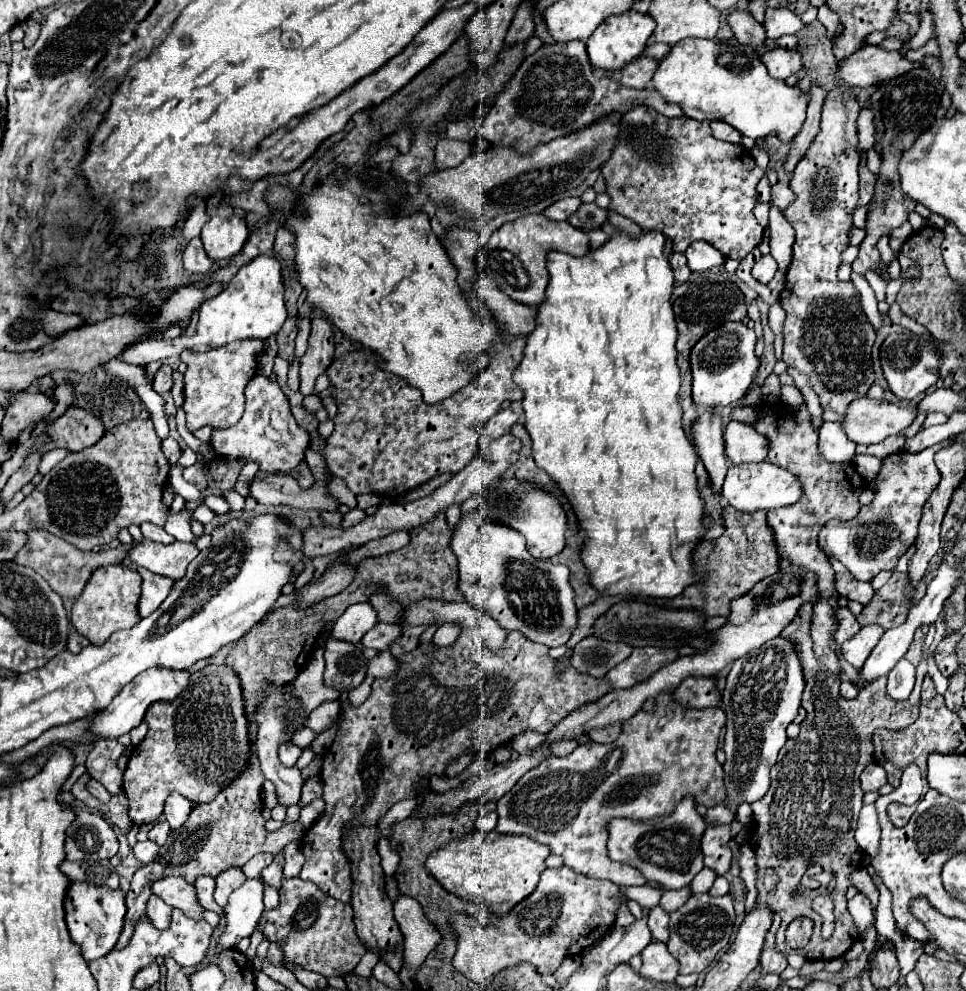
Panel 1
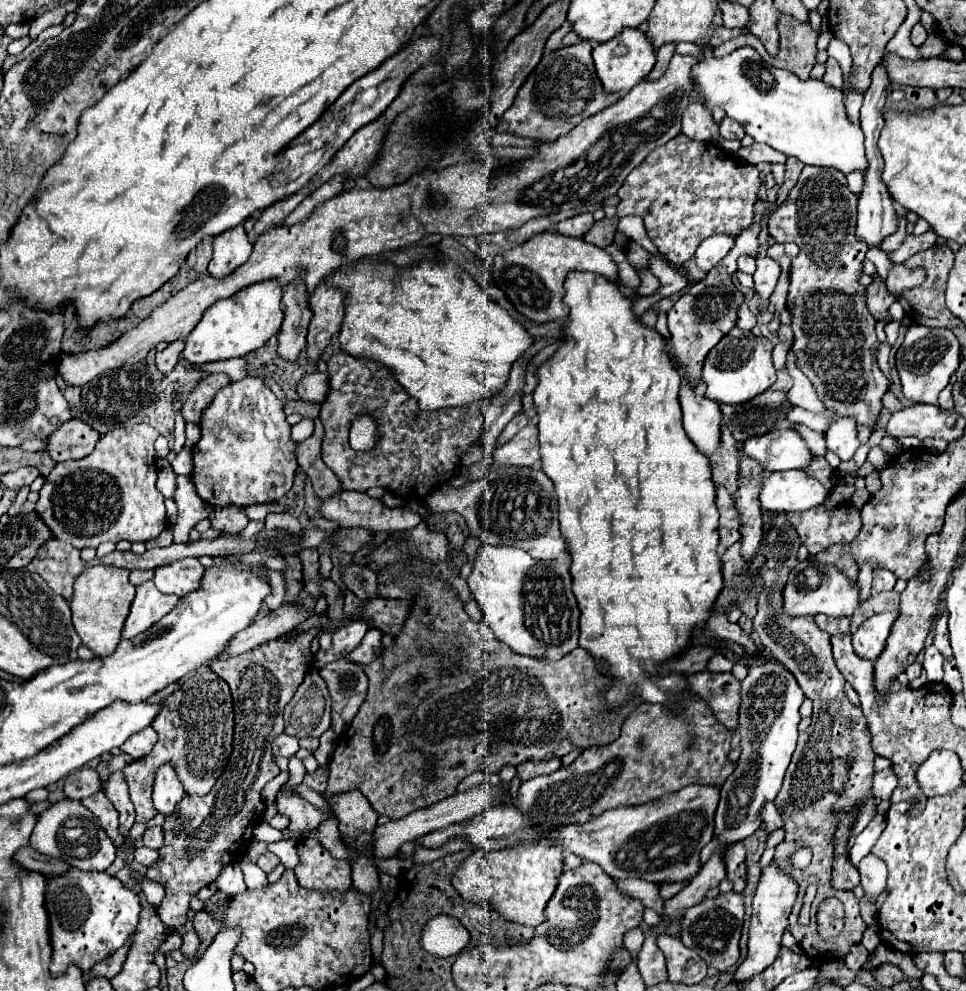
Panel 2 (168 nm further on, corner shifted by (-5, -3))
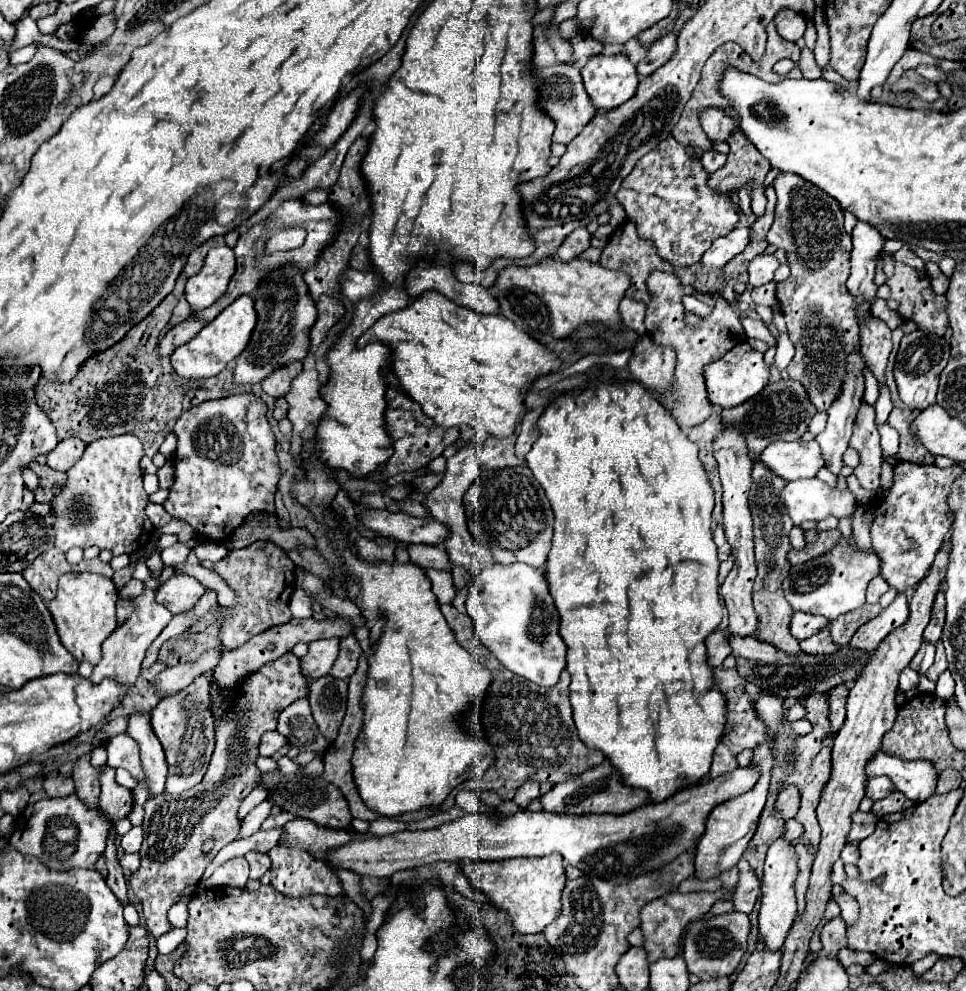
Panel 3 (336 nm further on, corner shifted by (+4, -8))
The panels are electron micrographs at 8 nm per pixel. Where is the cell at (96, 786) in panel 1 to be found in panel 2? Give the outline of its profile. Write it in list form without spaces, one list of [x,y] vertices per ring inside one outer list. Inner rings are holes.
[[[82,768],[78,772],[72,772],[66,776],[64,782],[64,794],[70,800],[82,800],[88,798],[92,794],[96,794],[100,790],[100,778],[96,774],[96,770],[90,768]]]

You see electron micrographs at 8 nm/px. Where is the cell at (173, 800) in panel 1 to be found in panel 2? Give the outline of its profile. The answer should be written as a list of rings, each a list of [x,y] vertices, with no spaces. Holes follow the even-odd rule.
[[[162,764],[156,772],[154,786],[152,786],[152,802],[158,812],[170,814],[180,798],[184,798],[184,788],[176,778],[176,770],[172,764]]]

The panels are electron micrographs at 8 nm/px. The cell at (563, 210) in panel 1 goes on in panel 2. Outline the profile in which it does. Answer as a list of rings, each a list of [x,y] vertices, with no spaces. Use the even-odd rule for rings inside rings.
[[[580,214],[580,216],[574,216],[574,218],[562,220],[556,226],[556,232],[564,234],[564,236],[572,236],[572,238],[582,238],[592,226],[594,226],[592,214]]]

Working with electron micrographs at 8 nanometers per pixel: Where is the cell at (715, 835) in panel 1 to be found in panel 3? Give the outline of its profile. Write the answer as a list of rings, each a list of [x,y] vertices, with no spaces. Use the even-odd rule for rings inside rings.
[[[745,857],[739,859],[737,869],[739,869],[739,881],[737,881],[737,887],[733,891],[731,903],[735,905],[735,911],[751,913],[751,909],[759,897],[759,881],[757,881],[755,871],[751,869],[751,865],[747,863]]]

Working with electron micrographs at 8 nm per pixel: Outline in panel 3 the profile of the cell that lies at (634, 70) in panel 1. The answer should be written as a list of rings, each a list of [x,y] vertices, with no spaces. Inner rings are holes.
[[[667,33],[663,35],[663,39],[655,41],[653,47],[647,51],[645,59],[637,65],[637,73],[639,73],[639,79],[645,79],[647,75],[651,75],[653,71],[657,71],[675,51],[675,43],[677,43],[677,37],[673,33]]]

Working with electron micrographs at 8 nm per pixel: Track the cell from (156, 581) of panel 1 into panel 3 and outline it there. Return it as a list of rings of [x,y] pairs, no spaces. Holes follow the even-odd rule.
[[[145,589],[139,597],[133,599],[131,617],[123,625],[115,627],[115,631],[103,641],[103,659],[93,669],[91,681],[99,683],[99,679],[113,677],[113,679],[127,679],[127,683],[135,683],[139,673],[141,673],[141,663],[145,659],[147,647],[167,627],[171,617],[173,617],[173,613],[167,611],[163,605],[159,605],[155,601],[155,591],[153,589]]]

